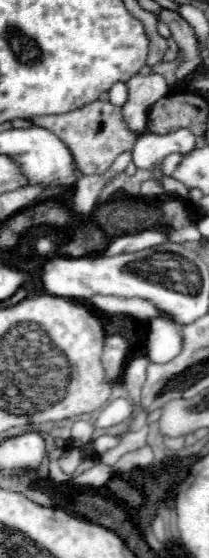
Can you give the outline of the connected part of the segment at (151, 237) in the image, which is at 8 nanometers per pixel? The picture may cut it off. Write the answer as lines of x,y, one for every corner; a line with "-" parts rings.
143,230
137,234
123,234
115,238
103,252
103,256
117,256
117,254
127,254
127,252
141,252
153,246
159,246
165,242
167,236
161,234
159,230

